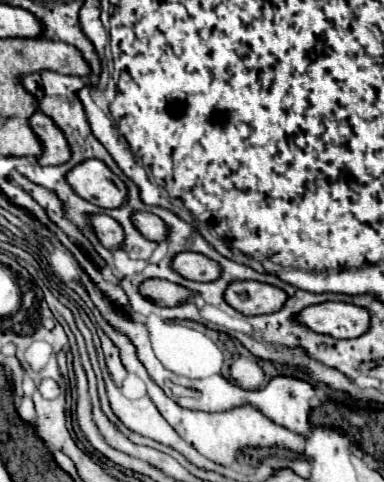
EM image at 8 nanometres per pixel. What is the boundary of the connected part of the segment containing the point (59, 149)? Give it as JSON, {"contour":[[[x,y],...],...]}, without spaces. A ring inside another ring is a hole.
{"contour":[[[36,111],[32,113],[32,119],[28,119],[28,125],[32,127],[34,135],[40,139],[44,147],[40,159],[36,159],[38,165],[60,165],[70,159],[68,141],[50,117],[46,117],[42,111]]]}

